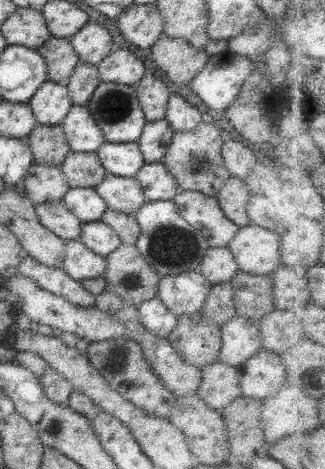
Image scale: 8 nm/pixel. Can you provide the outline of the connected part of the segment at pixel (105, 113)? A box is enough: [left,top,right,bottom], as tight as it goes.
[86,81,146,143]

